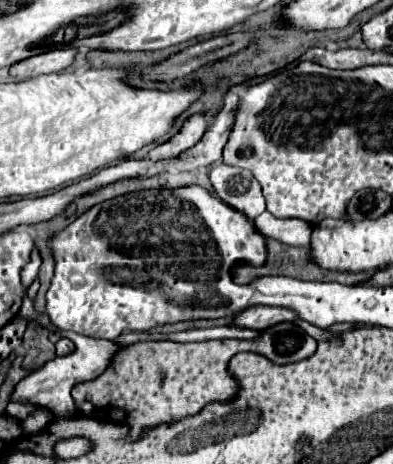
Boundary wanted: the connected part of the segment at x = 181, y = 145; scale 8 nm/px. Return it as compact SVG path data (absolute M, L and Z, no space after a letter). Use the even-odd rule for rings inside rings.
M186 120L184 126L180 128L178 134L174 134L168 142L158 144L150 150L148 158L152 162L158 160L166 160L166 158L176 158L180 156L184 150L192 148L196 142L200 142L202 134L206 132L206 122L204 120Z

